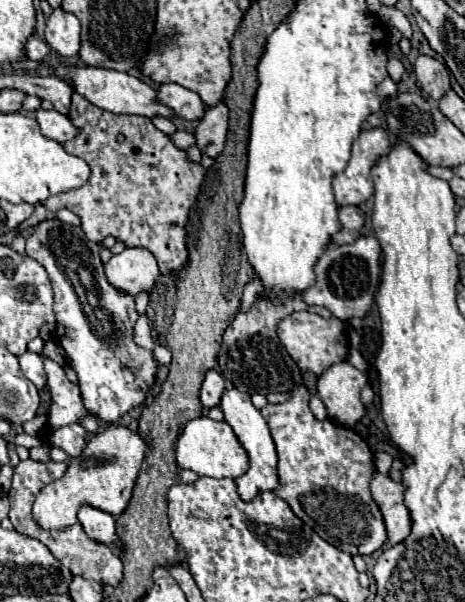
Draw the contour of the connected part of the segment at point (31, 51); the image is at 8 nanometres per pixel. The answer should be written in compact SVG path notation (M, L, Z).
M32 34L28 40L26 40L26 56L30 58L30 60L36 60L36 62L40 62L40 60L44 60L46 56L48 56L48 46L46 46L46 42L44 40L40 40L36 34Z

